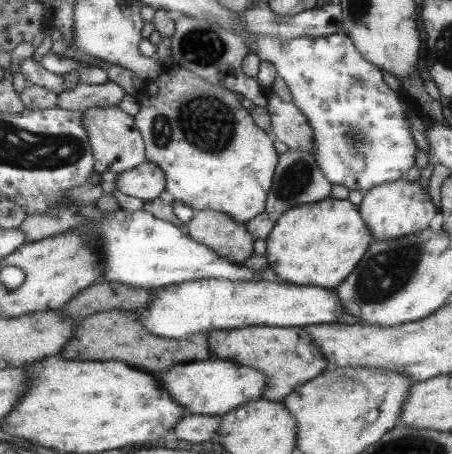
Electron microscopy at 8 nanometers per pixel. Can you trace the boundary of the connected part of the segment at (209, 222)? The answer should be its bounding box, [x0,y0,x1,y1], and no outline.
[184,209,253,263]

